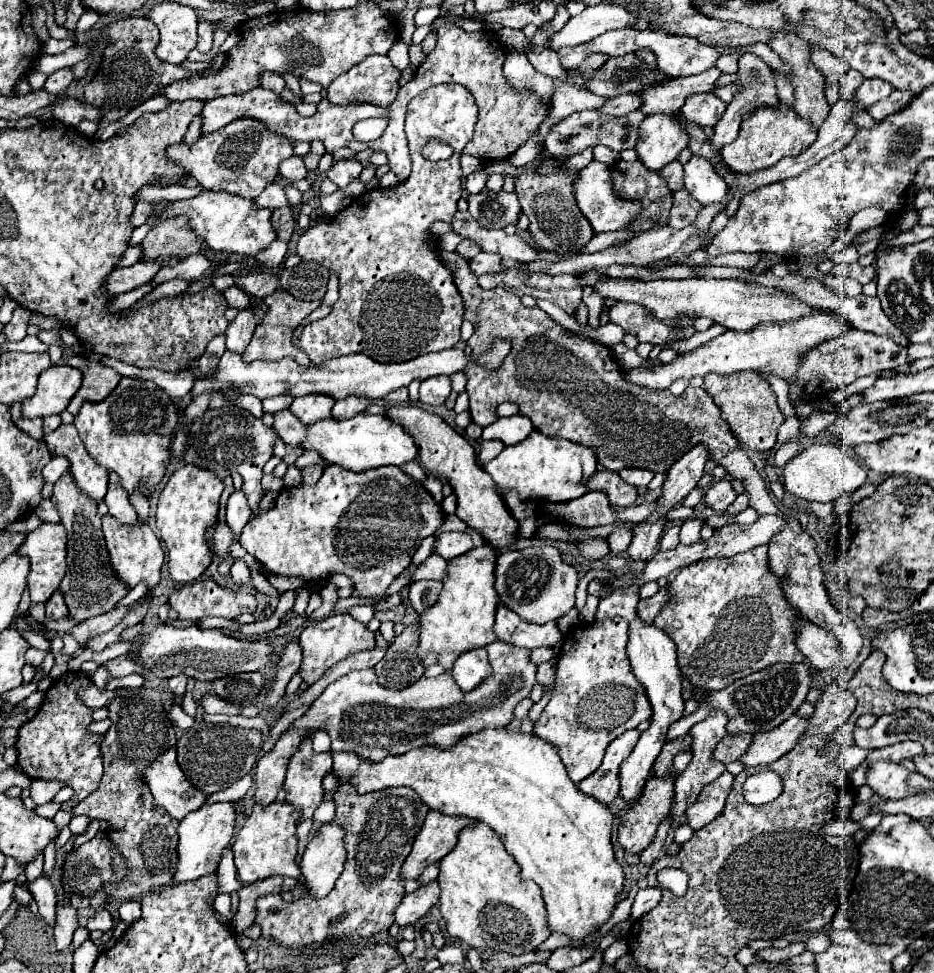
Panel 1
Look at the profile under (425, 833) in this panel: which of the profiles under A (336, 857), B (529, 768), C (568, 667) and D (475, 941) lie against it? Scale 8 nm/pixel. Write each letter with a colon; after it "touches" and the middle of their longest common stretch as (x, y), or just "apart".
A: apart
B: touches (454, 815)
C: apart
D: touches (458, 840)

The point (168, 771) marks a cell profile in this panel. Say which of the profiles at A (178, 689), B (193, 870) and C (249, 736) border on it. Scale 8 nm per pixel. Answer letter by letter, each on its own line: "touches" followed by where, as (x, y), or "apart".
A: apart
B: touches (192, 811)
C: touches (185, 775)

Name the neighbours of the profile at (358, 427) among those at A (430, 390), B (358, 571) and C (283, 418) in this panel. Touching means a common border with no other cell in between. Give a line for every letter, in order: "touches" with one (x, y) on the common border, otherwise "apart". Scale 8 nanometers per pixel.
A: apart
B: touches (361, 470)
C: touches (303, 435)

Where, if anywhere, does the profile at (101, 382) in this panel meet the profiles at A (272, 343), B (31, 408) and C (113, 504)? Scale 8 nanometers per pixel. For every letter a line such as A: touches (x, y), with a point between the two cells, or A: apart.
A: apart
B: touches (81, 381)
C: apart

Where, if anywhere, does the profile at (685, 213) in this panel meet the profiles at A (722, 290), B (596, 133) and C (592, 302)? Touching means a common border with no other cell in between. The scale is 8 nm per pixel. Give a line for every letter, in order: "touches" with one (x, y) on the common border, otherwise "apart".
A: apart
B: apart
C: apart

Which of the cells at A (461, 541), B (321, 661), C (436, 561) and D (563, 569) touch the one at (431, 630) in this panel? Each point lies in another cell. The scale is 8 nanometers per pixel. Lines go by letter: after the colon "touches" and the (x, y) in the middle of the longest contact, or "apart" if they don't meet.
A: touches (462, 554)
B: apart
C: touches (445, 571)
D: touches (494, 578)

